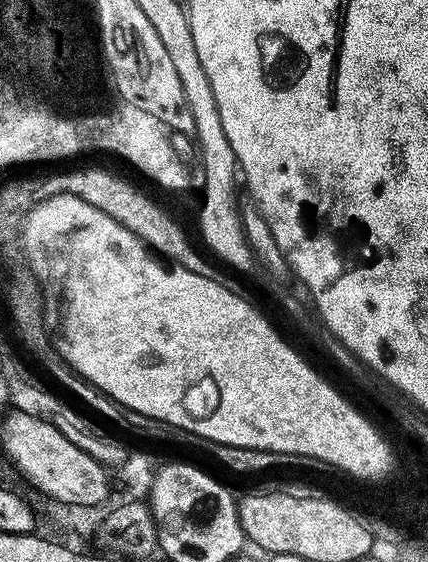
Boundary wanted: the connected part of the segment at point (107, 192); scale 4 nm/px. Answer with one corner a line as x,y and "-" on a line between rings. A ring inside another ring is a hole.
90,169
87,173
68,173
58,177
50,183
52,195
61,193
72,194
84,201
98,207
106,215
124,225
126,229
134,232
139,239
147,243
154,253
162,256
165,260
175,263
190,272
198,273
206,278
219,278
217,269
207,259
199,255
189,235
183,227
170,217
153,199
138,191
126,180
104,170

